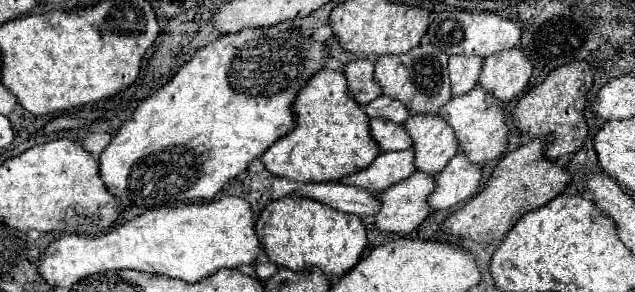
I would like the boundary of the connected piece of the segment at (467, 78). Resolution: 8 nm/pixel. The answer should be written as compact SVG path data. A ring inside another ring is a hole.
M453 55L449 57L449 73L451 73L451 93L453 95L465 95L471 91L477 83L477 77L481 73L481 57L463 57Z

